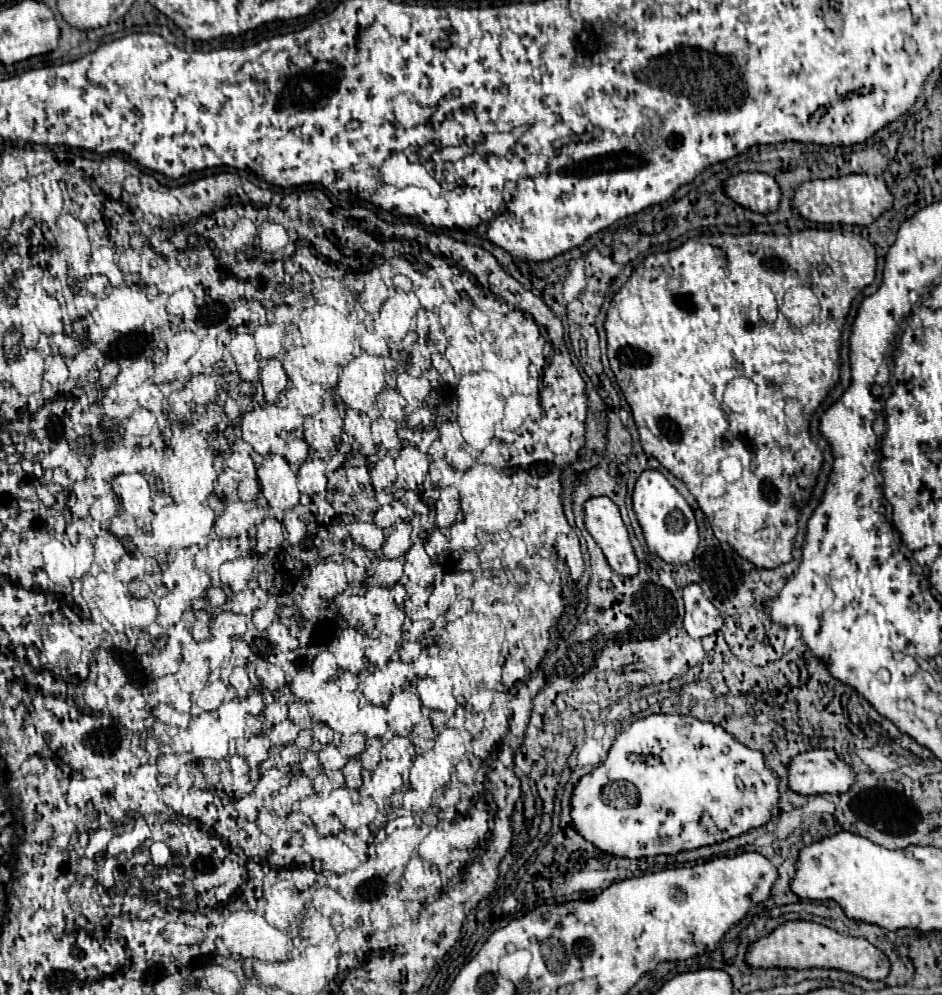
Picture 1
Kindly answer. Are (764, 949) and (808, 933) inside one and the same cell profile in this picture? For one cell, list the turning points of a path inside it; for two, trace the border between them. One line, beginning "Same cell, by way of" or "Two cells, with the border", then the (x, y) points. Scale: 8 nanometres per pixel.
Same cell, by way of (791, 940)

